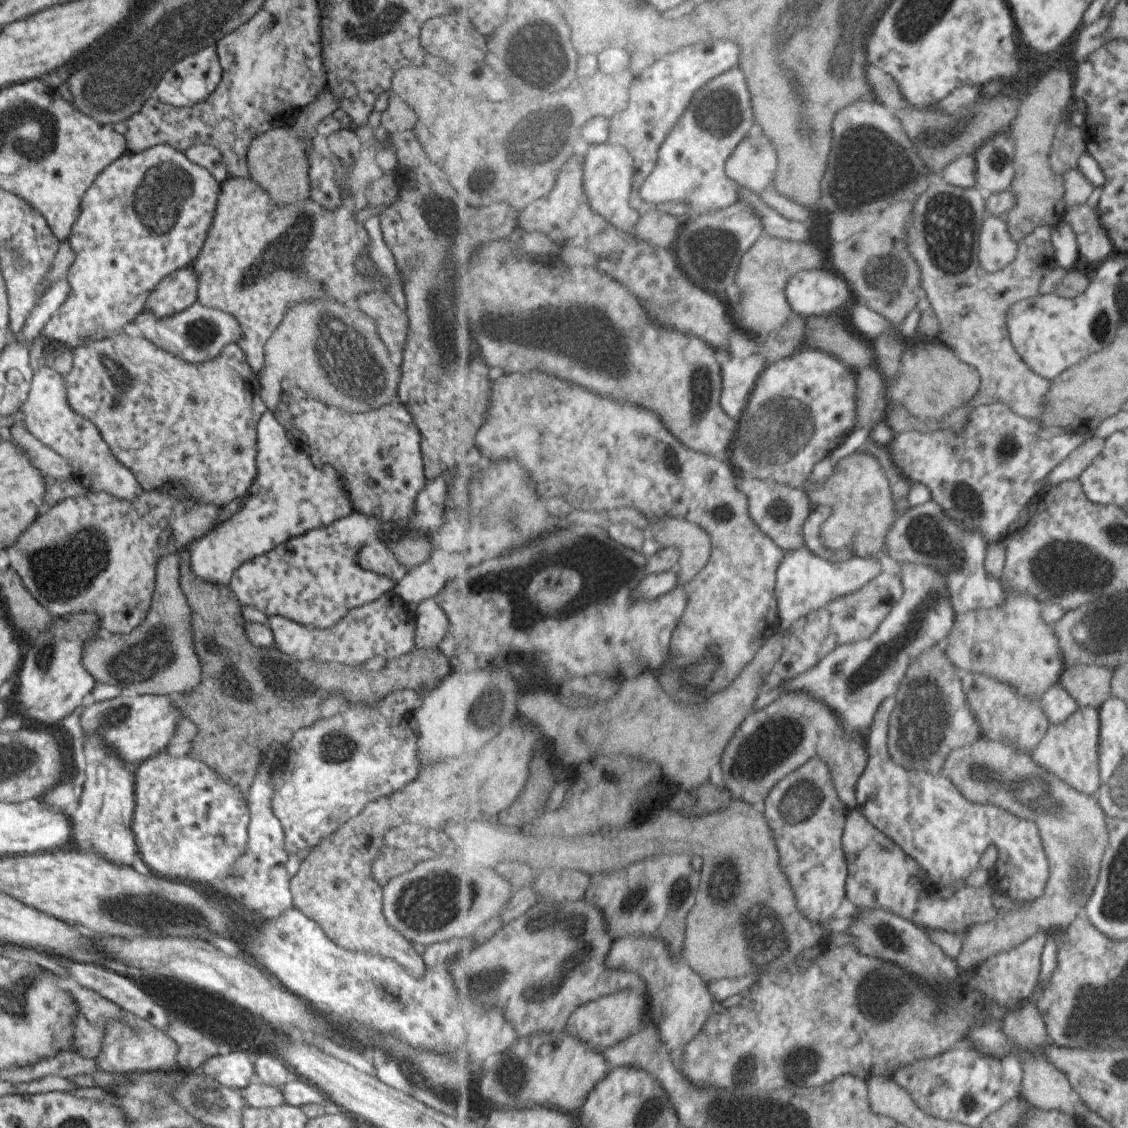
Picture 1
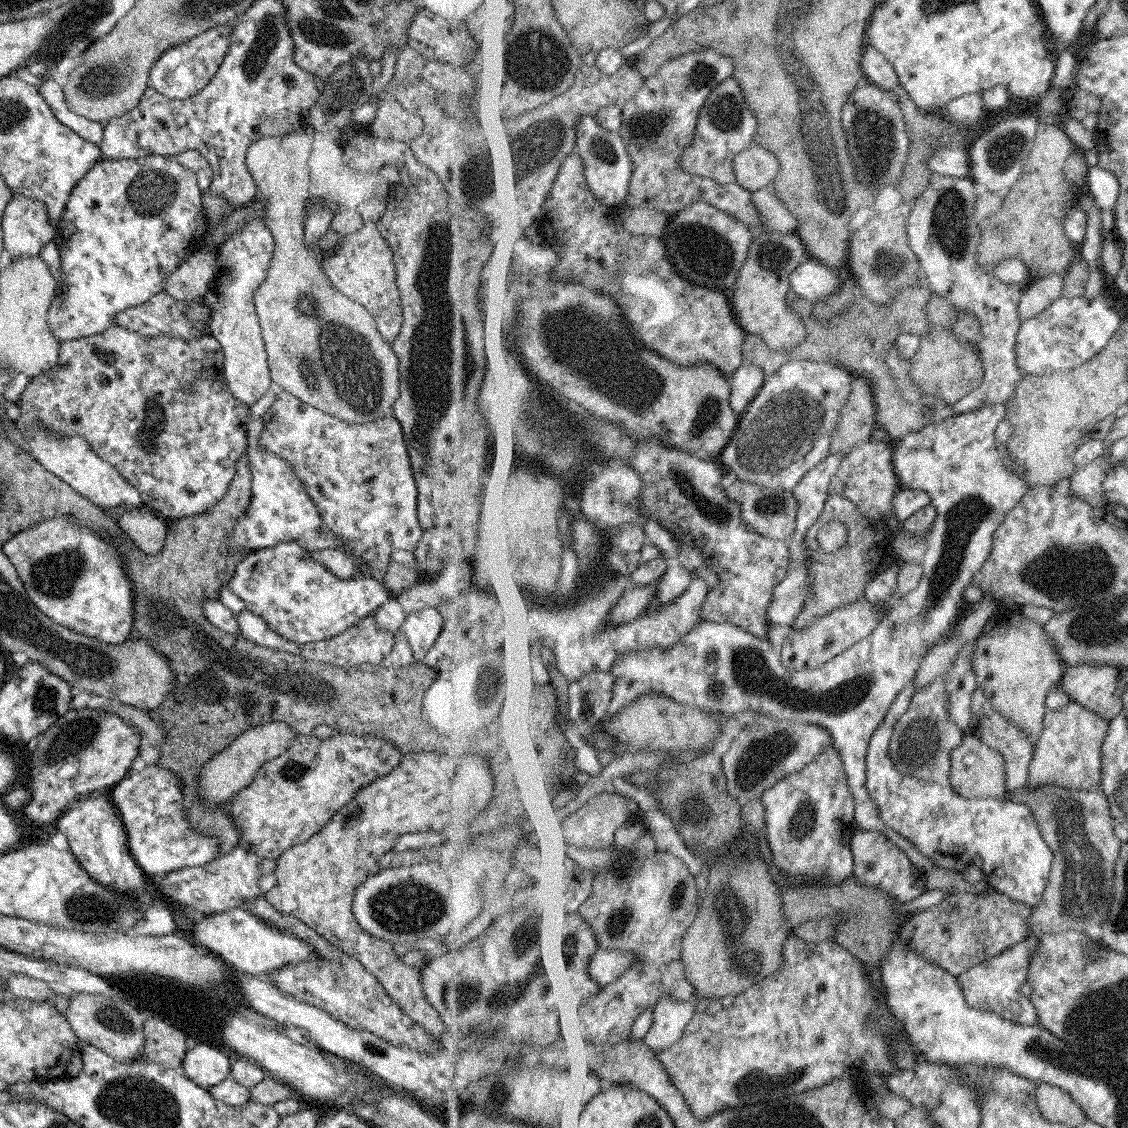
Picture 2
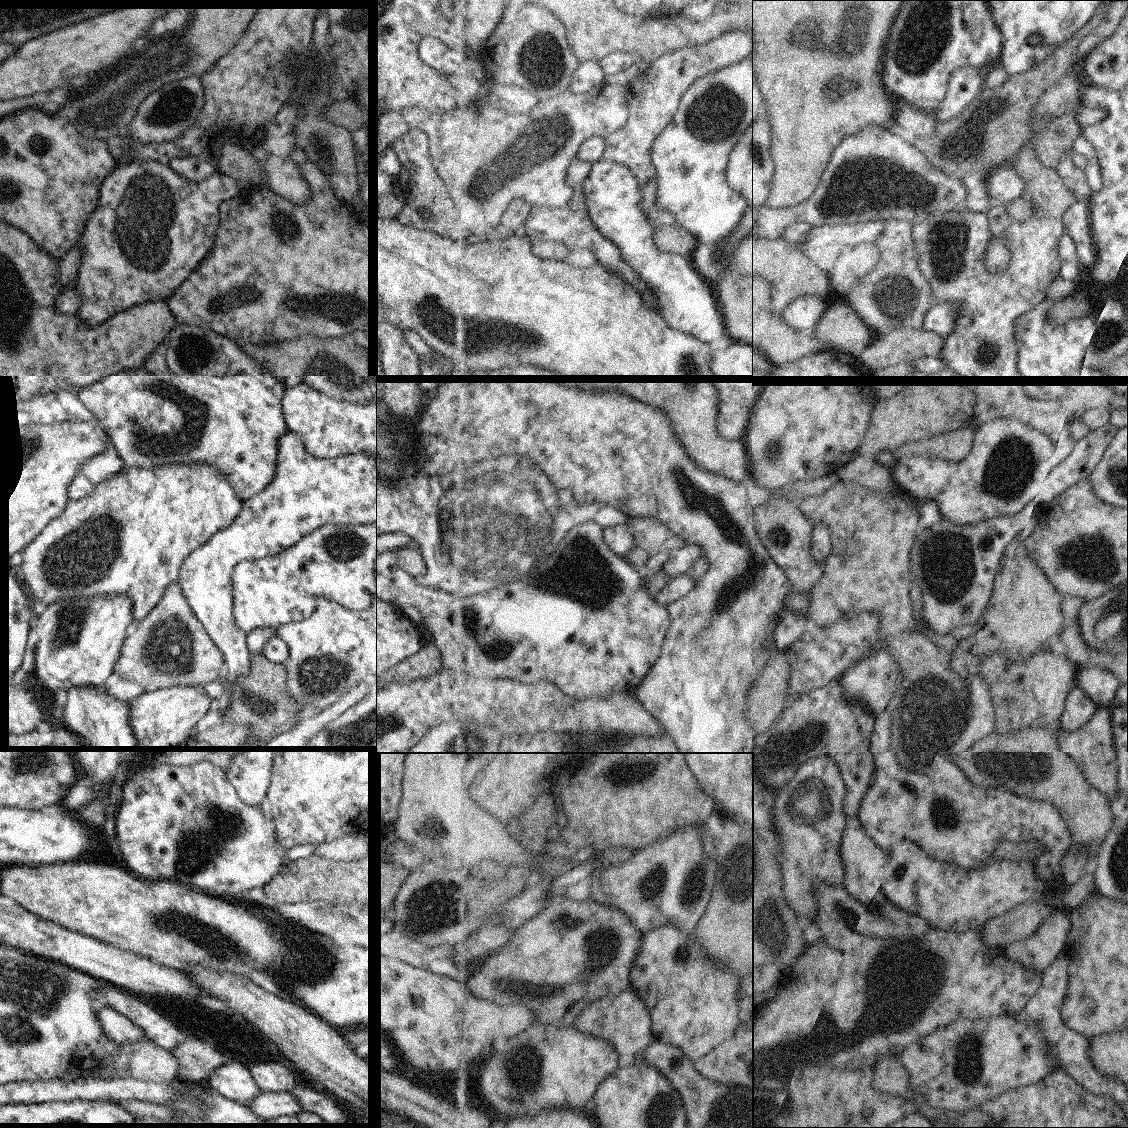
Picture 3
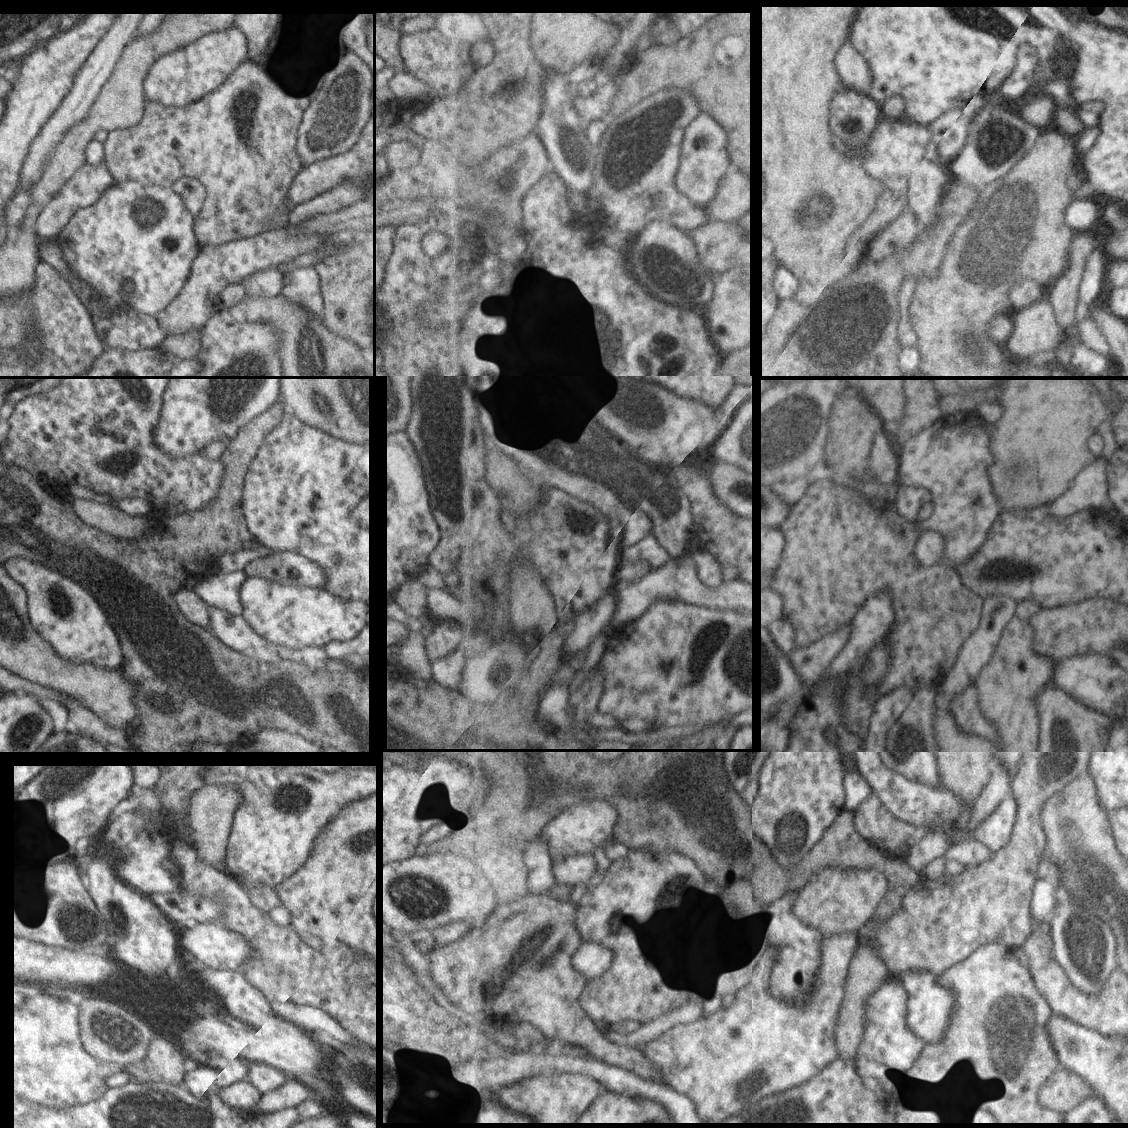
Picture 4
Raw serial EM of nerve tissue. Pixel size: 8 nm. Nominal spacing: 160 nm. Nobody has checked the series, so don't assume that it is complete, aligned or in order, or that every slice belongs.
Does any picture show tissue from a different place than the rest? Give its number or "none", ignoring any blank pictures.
none

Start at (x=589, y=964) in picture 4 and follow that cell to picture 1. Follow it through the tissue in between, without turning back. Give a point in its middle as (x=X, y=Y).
(x=682, y=1003)

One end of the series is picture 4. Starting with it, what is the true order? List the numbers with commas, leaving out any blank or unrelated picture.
4, 2, 1, 3

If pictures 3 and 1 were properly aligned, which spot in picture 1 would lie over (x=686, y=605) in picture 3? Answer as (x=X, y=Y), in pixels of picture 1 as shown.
(x=690, y=587)

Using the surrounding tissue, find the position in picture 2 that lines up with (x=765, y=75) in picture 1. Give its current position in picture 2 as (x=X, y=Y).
(x=775, y=74)

